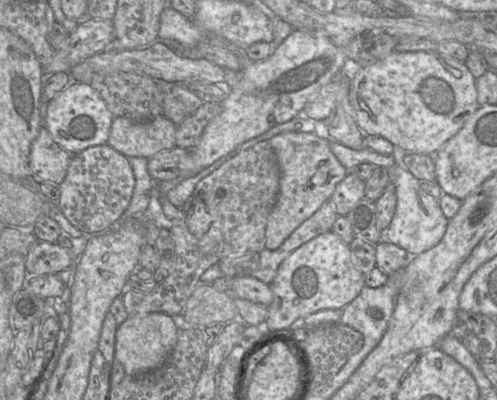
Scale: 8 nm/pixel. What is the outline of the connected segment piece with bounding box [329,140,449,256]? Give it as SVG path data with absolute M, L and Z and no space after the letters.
M329 140L329 144L332 153L348 171L361 163L370 163L387 169L389 181L396 190L396 209L389 226L381 231L383 233L382 240L401 247L410 256L419 255L440 242L446 232L449 220L444 216L439 200L425 194L420 187L420 181L406 168L397 165L392 155L379 154L367 147L353 150L333 140Z

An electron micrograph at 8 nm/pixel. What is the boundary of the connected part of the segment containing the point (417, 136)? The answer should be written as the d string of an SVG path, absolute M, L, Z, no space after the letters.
M436 51L392 52L385 58L373 64L361 67L351 79L349 87L349 100L354 110L354 121L358 128L364 133L364 136L374 135L383 137L391 142L393 146L401 148L406 153L434 156L435 153L462 128L465 122L478 109L479 105L477 103L475 80L476 79L473 77L464 63L441 55Z

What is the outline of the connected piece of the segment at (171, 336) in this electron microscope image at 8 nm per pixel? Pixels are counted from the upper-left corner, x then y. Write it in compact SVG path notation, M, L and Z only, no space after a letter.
M158 312L128 316L116 331L115 360L123 365L126 375L144 374L161 367L176 342L177 327L171 316Z

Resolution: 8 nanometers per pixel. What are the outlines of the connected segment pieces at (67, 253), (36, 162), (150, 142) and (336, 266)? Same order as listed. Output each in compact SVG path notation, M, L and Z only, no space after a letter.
M36 241L24 257L28 276L58 274L74 268L71 247L61 247L57 243Z
M44 126L32 142L29 154L30 177L37 183L60 185L72 155L59 146Z
M163 115L136 122L114 117L107 143L126 157L151 158L176 146L176 125Z
M332 231L322 233L290 253L279 265L276 276L269 284L273 300L268 306L263 329L288 330L298 318L304 318L320 310L343 309L354 300L365 285L364 274L354 263L349 245Z

